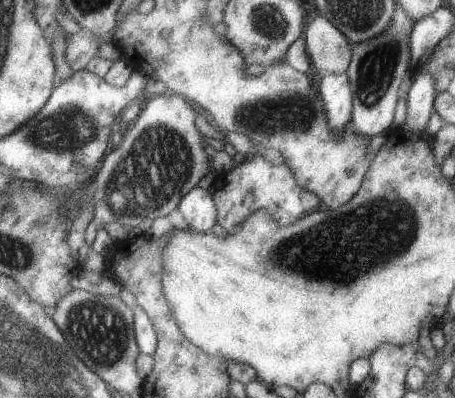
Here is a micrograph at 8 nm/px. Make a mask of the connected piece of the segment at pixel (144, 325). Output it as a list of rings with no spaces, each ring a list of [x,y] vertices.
[[[123,287],[120,297],[124,303],[128,303],[134,309],[136,315],[136,337],[138,337],[138,345],[143,354],[154,357],[159,348],[159,333],[155,326],[154,320],[150,314],[138,303],[137,297]]]

